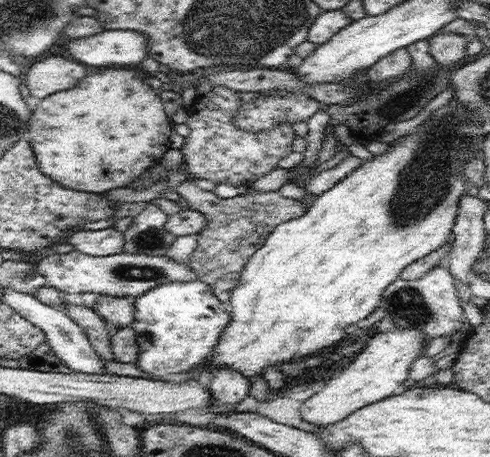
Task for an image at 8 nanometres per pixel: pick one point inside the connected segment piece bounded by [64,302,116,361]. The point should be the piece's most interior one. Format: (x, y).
(94, 326)

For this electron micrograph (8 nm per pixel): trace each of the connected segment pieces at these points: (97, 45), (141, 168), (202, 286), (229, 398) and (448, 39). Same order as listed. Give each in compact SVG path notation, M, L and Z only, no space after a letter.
M106 30L102 34L96 34L96 36L90 36L90 38L76 38L70 39L70 42L65 44L70 52L72 58L76 58L78 62L82 64L90 64L90 66L124 66L124 64L140 64L142 60L146 60L146 44L148 38L140 32L132 32L132 30Z
M108 68L90 74L82 78L74 88L44 98L32 112L29 120L30 134L34 136L32 148L40 170L48 178L74 190L96 194L112 188L128 187L132 181L142 177L149 168L156 165L171 149L170 118L166 116L158 94L150 88L150 84L146 84L138 76L136 70Z
M191 280L190 282L171 282L161 284L147 290L135 300L135 311L132 328L139 348L138 360L135 364L150 376L164 378L167 374L188 372L204 364L213 354L219 338L230 318L220 307L218 297L212 293L212 289L205 282Z
M219 368L213 373L214 377L209 385L213 403L212 407L238 404L249 395L251 382L240 371L233 368Z
M436 34L429 39L429 51L437 64L454 64L466 56L469 41L460 34Z

